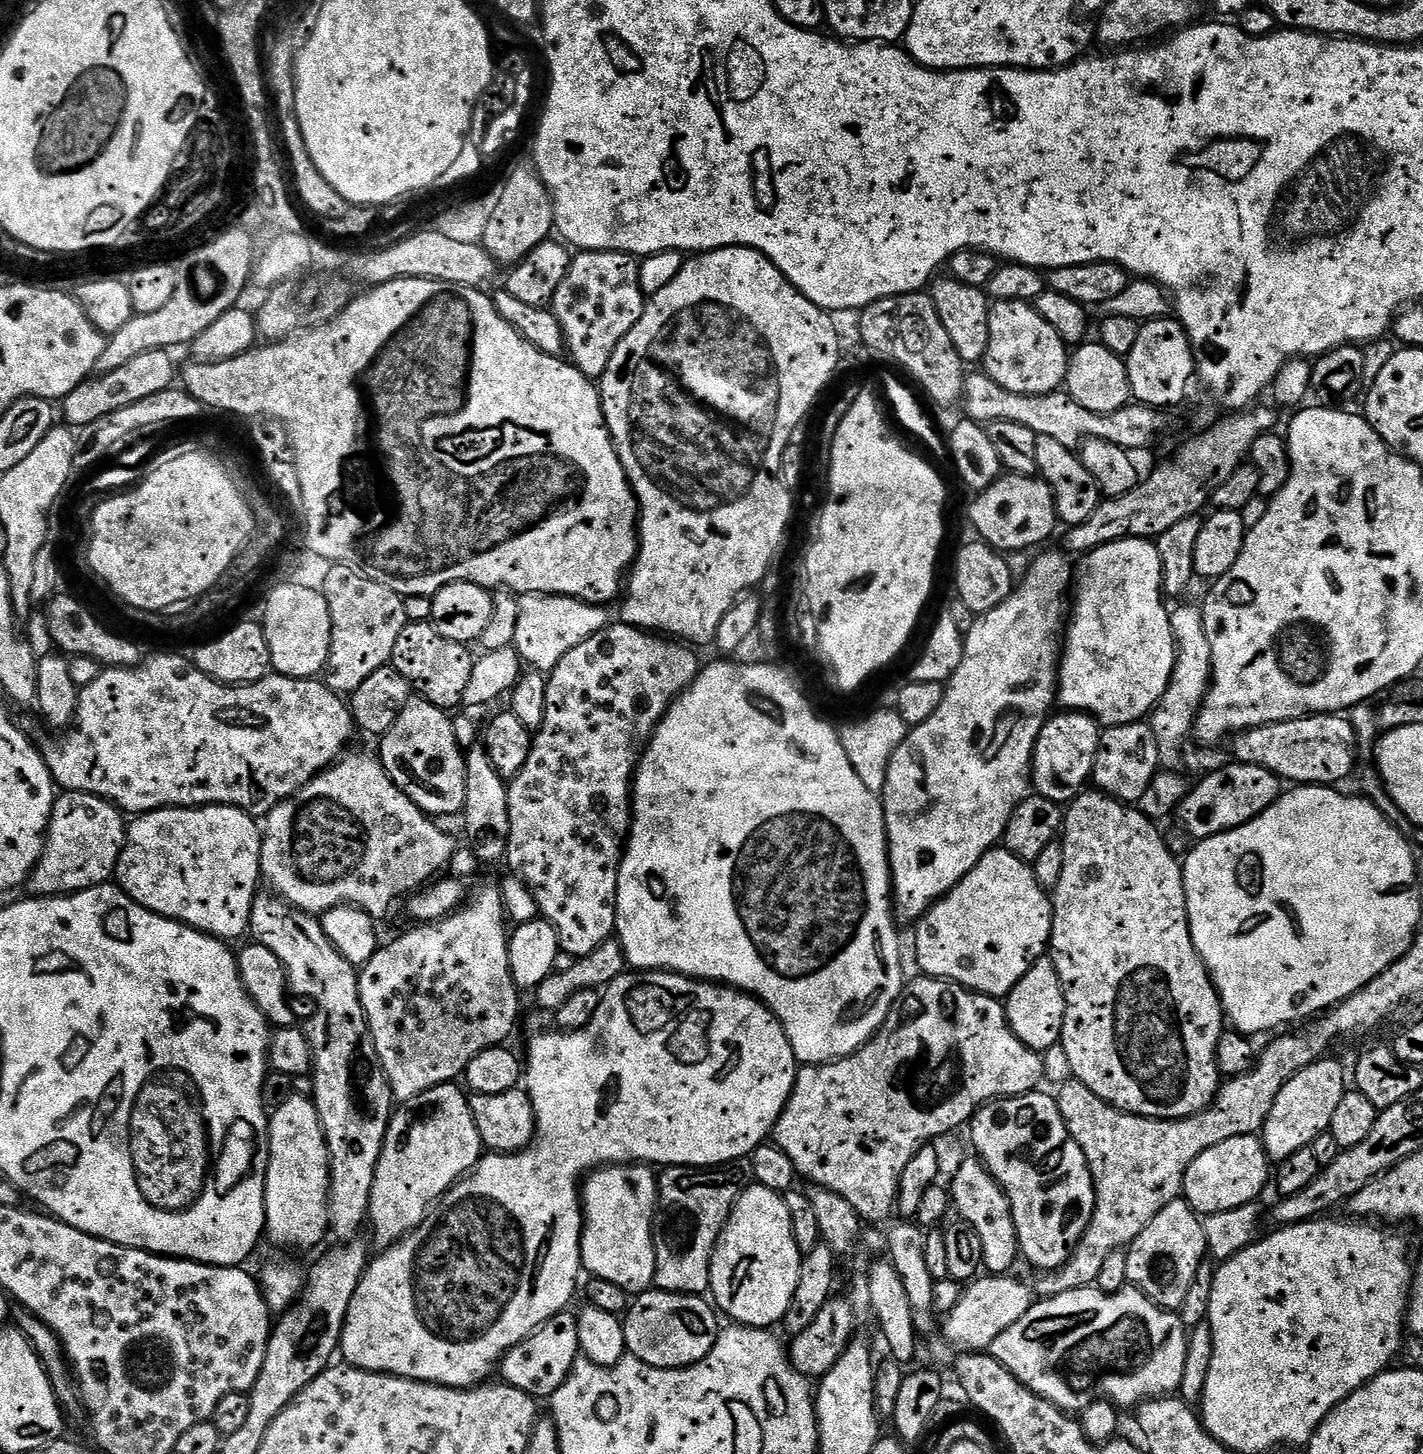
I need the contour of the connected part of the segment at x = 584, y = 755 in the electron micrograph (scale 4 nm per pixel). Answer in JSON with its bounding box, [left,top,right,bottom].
[506,622,702,957]

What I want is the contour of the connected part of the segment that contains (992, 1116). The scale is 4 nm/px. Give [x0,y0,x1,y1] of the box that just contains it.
[968,1090,1098,1270]

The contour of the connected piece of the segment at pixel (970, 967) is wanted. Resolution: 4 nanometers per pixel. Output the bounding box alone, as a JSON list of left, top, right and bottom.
[915,846,1052,998]

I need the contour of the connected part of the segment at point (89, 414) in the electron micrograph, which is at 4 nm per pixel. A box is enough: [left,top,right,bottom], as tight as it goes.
[62,348,178,430]

